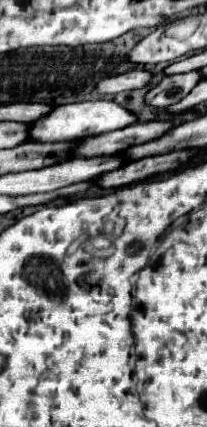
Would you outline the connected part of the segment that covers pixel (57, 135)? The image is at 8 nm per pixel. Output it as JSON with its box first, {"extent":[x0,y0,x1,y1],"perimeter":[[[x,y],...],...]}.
{"extent":[31,100,137,142],"perimeter":[[[109,100],[63,104],[63,106],[53,108],[45,118],[39,118],[37,122],[31,124],[33,126],[31,142],[71,142],[71,140],[79,140],[85,136],[93,136],[93,134],[119,130],[133,122],[137,122],[137,118],[131,112],[127,112],[125,108],[121,108],[119,104],[109,102]]]}

